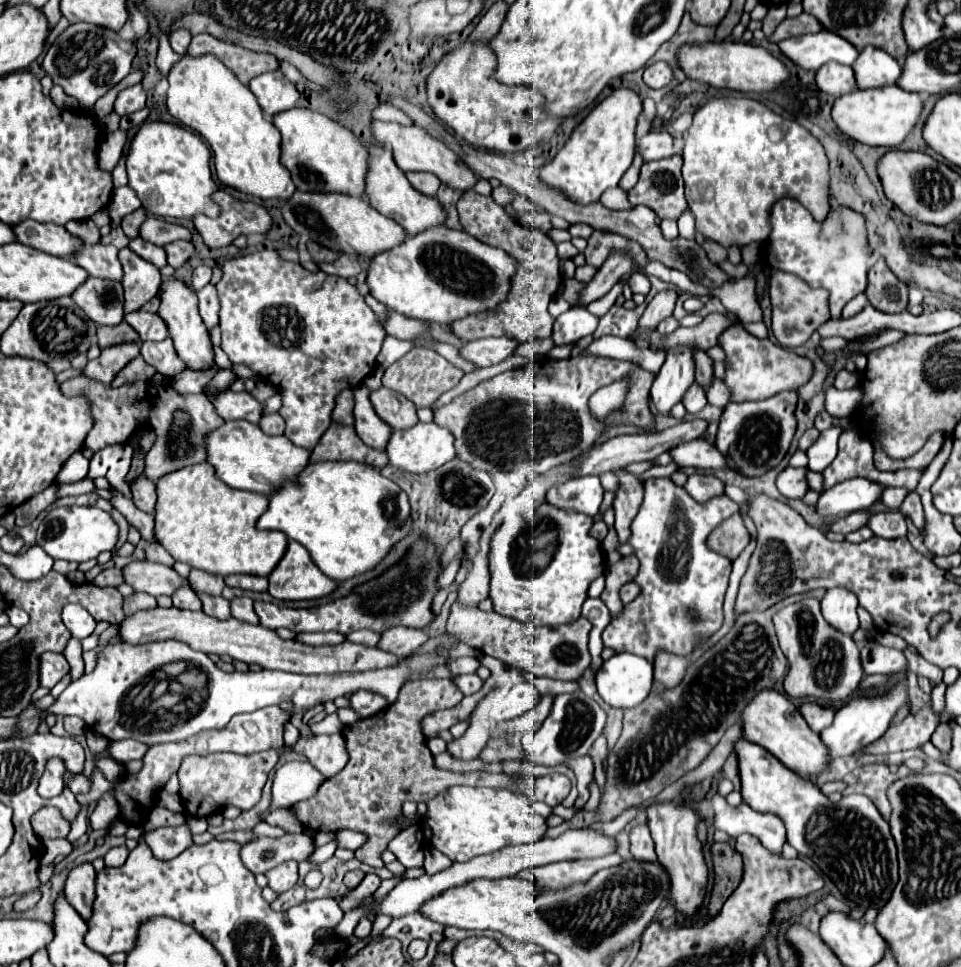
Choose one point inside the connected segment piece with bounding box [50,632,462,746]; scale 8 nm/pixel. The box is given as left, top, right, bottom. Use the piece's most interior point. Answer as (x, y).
(114, 700)

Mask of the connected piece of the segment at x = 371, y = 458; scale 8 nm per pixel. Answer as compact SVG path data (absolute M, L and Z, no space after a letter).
M330 424L330 428L324 432L316 448L312 450L310 462L362 462L372 468L384 468L388 466L388 456L384 450L374 450L364 446L364 442L356 436L354 428Z

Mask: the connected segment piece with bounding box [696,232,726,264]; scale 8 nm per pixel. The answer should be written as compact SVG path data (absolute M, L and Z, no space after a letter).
M696 232L696 240L698 240L698 244L706 250L706 254L708 254L708 258L712 260L712 262L720 262L720 260L724 260L726 258L726 250L718 244L718 242L714 242L714 240L708 240L706 236L702 236L700 232Z

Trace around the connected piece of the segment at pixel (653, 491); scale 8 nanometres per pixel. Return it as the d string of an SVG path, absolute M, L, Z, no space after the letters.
M650 478L644 494L644 502L640 506L640 512L632 520L632 534L628 538L628 544L634 548L636 558L640 560L640 570L634 578L634 582L640 586L640 594L634 602L624 606L624 612L620 618L614 618L606 630L602 632L602 640L608 648L614 648L616 652L632 652L654 660L654 654L664 648L672 654L690 656L692 654L692 626L688 618L688 610L700 610L700 622L704 622L704 630L708 634L714 634L722 626L722 602L728 588L728 576L732 570L732 562L714 552L708 546L708 536L732 514L740 512L740 506L730 500L728 496L716 496L708 502L696 502L688 496L688 492L682 486L676 486L670 478Z

